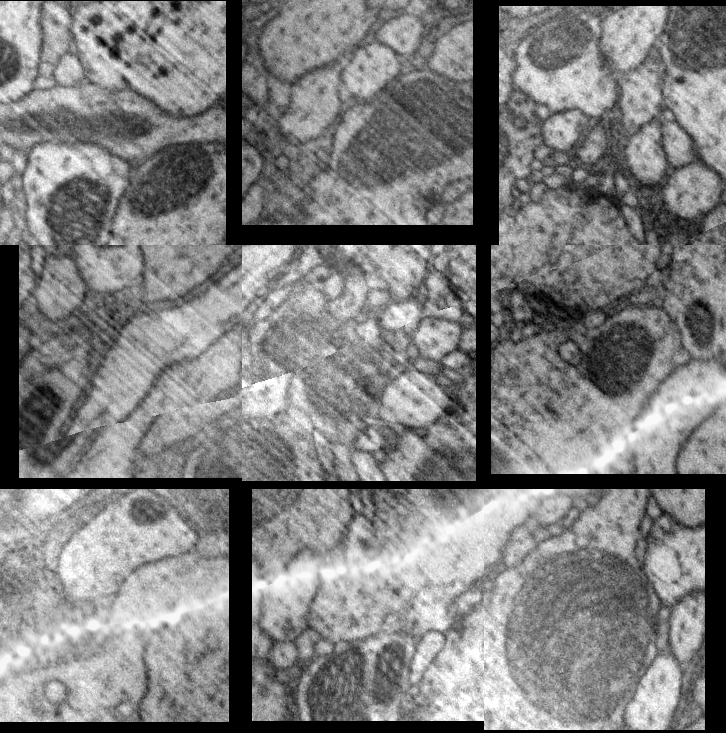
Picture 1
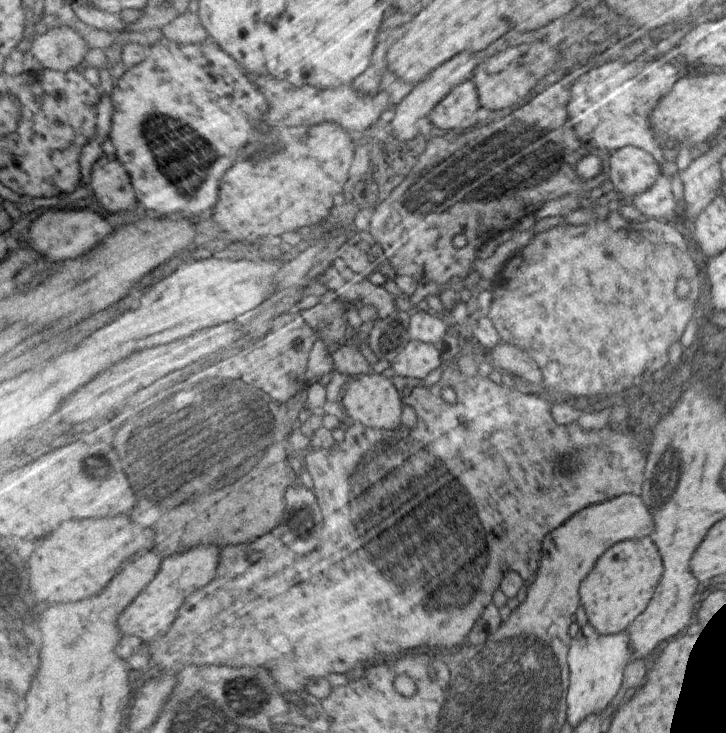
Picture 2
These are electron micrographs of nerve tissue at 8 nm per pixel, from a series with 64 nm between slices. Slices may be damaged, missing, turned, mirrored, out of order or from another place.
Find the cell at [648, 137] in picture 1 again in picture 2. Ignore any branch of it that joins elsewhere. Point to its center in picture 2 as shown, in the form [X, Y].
[718, 230]

